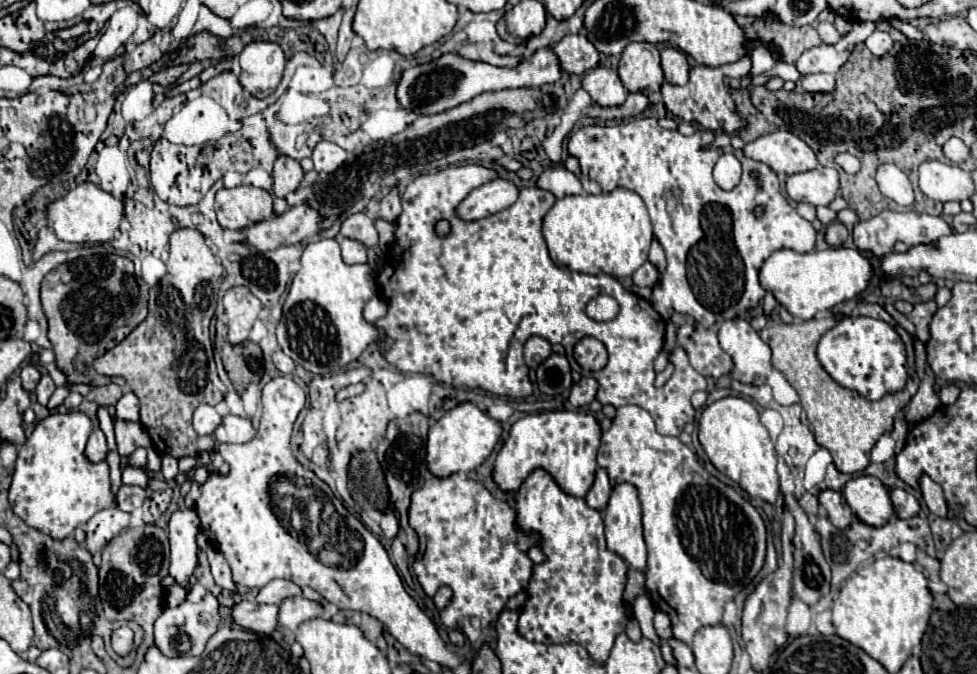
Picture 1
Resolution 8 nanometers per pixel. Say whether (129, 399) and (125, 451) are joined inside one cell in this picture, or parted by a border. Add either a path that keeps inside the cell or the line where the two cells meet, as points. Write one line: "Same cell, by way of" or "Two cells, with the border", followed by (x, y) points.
Two cells, with the border (117, 418), (122, 419), (123, 422), (140, 422)

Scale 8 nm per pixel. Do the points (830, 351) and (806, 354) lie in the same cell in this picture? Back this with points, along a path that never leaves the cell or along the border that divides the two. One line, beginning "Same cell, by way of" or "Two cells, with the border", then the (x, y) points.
Two cells, with the border (836, 325), (822, 335), (816, 349), (816, 357), (818, 357), (820, 365), (834, 379)

